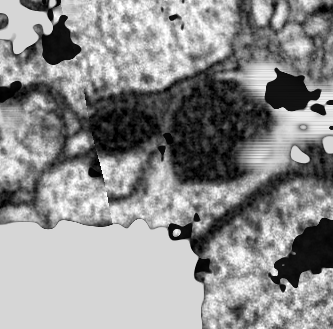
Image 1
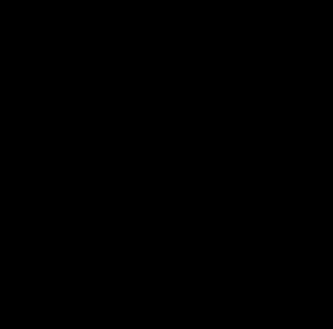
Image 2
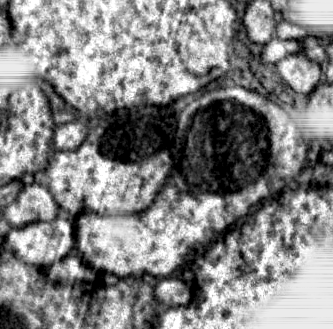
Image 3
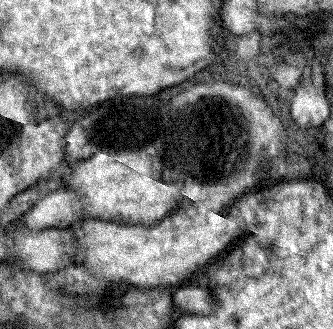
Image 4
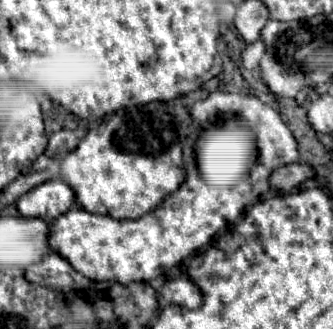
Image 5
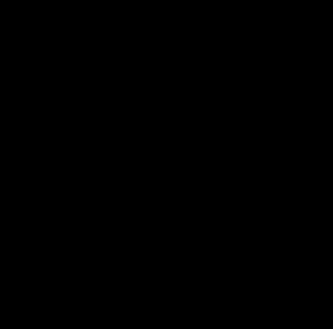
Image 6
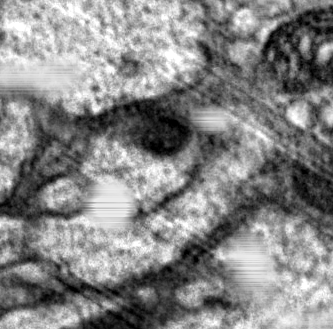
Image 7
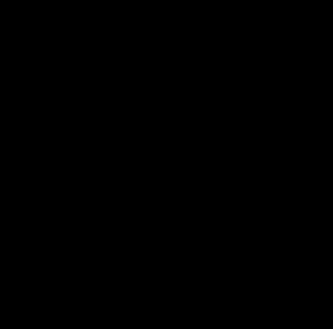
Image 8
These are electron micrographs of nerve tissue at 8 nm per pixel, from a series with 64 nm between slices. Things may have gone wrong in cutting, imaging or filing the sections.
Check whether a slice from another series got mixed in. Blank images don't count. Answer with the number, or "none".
none

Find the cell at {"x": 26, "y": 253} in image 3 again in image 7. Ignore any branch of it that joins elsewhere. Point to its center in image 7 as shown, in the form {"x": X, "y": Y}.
{"x": 0, "y": 240}

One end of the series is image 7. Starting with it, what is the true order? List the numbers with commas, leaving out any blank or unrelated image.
7, 5, 4, 3, 1

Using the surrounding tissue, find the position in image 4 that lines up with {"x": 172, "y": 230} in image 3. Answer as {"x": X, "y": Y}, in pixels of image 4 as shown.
{"x": 187, "y": 238}

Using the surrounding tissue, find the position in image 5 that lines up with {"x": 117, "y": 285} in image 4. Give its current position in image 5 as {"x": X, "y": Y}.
{"x": 102, "y": 277}

